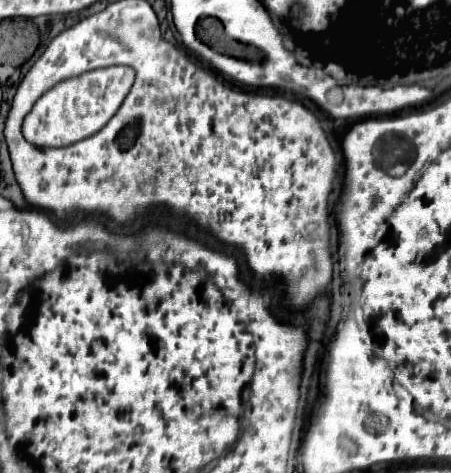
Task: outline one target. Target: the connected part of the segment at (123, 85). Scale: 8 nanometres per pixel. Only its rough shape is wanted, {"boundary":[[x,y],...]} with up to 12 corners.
{"boundary":[[124,66],[48,90],[24,138],[58,148],[96,134],[134,82]]}

